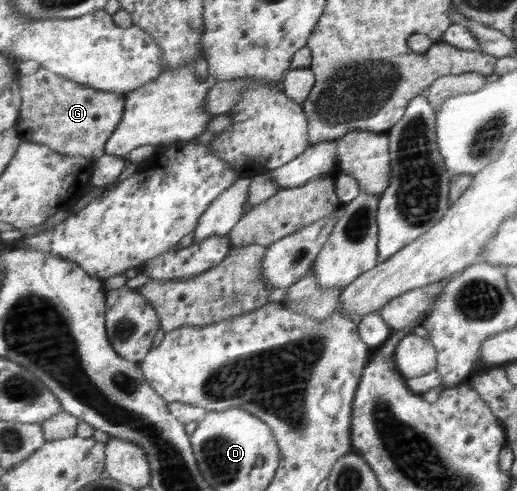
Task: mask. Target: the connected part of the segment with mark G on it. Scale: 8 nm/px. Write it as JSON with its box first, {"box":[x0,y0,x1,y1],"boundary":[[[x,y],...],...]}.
{"box":[16,67,126,161],"boundary":[[[40,67],[33,74],[22,77],[21,90],[23,106],[21,119],[16,126],[23,141],[46,144],[57,152],[76,156],[83,155],[96,161],[107,154],[108,142],[124,117],[126,97],[87,86],[44,67]]]}

